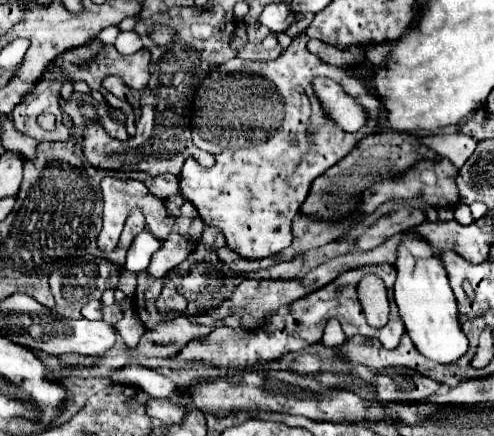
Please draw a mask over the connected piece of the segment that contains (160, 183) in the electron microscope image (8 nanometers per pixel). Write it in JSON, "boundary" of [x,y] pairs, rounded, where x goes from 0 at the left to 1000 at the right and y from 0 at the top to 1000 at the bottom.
{"boundary":[[[259,397],[259,406],[267,411],[291,411],[291,424],[324,456],[336,452],[352,452],[364,447],[364,429],[360,429],[360,406],[356,401],[291,401],[291,397]]]}

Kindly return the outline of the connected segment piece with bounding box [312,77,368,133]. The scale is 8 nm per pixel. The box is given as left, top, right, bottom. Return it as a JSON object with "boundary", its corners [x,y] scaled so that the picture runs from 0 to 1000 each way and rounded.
{"boundary":[[[644,177],[632,190],[636,213],[668,278],[676,278],[692,300],[717,305],[709,296],[729,300],[745,282],[745,259],[733,241],[717,236],[717,227],[688,200],[680,195],[676,181],[664,177]]]}

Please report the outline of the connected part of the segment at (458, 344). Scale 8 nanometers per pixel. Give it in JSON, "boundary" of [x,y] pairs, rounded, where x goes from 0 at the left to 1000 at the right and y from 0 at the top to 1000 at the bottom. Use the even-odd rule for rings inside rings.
{"boundary":[[[826,534],[806,567],[802,617],[806,635],[798,654],[798,690],[838,796],[858,819],[895,837],[927,828],[947,805],[947,778],[931,755],[923,686],[907,654],[907,631],[895,612],[891,585],[879,580],[874,567],[858,557],[858,548]]]}

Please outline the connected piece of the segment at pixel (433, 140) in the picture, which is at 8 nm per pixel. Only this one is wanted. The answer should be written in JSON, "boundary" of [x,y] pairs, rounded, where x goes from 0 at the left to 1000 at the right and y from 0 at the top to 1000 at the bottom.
{"boundary":[[[923,305],[923,310],[866,310],[858,314],[858,328],[866,328],[870,337],[879,337],[879,346],[895,360],[907,360],[915,369],[919,383],[935,383],[939,369],[960,351],[968,323],[939,310],[939,305]]]}

